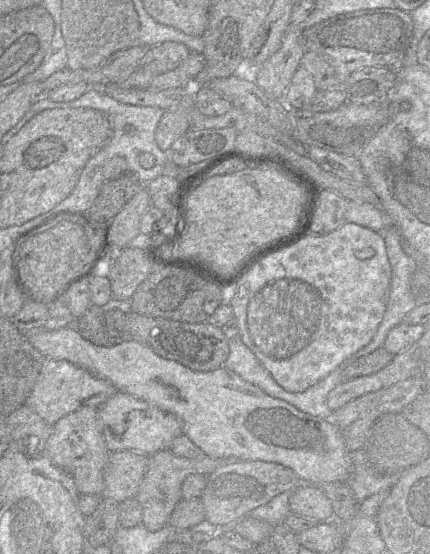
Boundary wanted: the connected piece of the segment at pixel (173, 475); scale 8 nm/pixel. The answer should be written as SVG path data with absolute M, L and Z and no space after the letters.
M163 449L149 456L146 474L139 490L134 497L142 506L142 524L151 532L160 530L168 525L175 506L182 500L182 484L184 480L194 474L210 475L216 468L238 462L235 458L212 459L203 457L187 459L174 455L169 449Z

